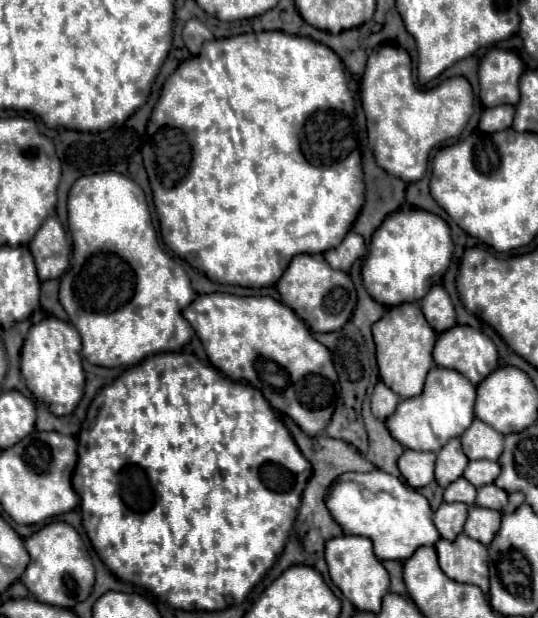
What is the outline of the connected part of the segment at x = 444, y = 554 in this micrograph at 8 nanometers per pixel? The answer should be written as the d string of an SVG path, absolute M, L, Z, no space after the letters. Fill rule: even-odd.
M462 532L454 542L438 540L434 548L440 568L450 580L476 584L482 592L488 592L488 552L484 544Z

